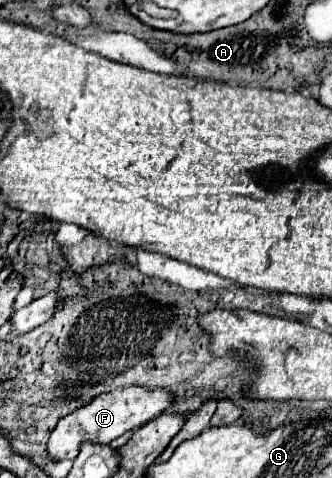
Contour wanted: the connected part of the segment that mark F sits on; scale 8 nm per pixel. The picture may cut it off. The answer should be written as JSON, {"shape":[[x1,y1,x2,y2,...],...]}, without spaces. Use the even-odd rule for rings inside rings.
{"shape":[[132,385,132,387,122,387,122,389,102,393,102,395,94,397,88,405,68,413,66,417,62,417,58,421,58,425,54,427,50,441,48,441,48,453,54,461,76,459,82,441,110,443,112,439,120,437,128,429,140,427,146,421,158,417,158,413,164,413,172,403,174,403,174,393,170,393,168,389,162,389,162,387,148,389,144,385]]}

